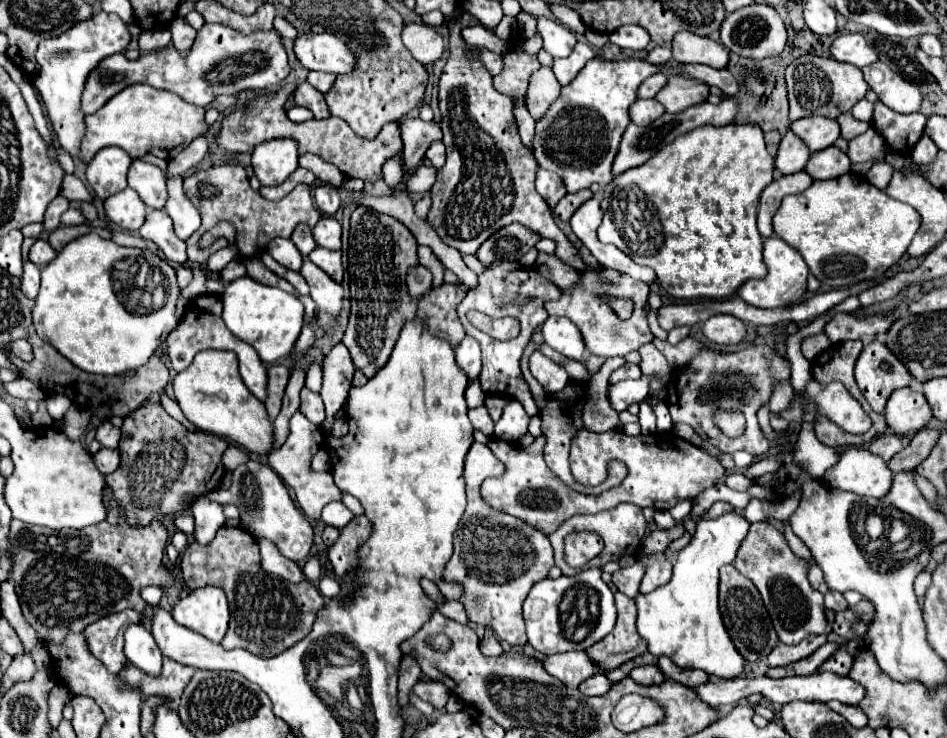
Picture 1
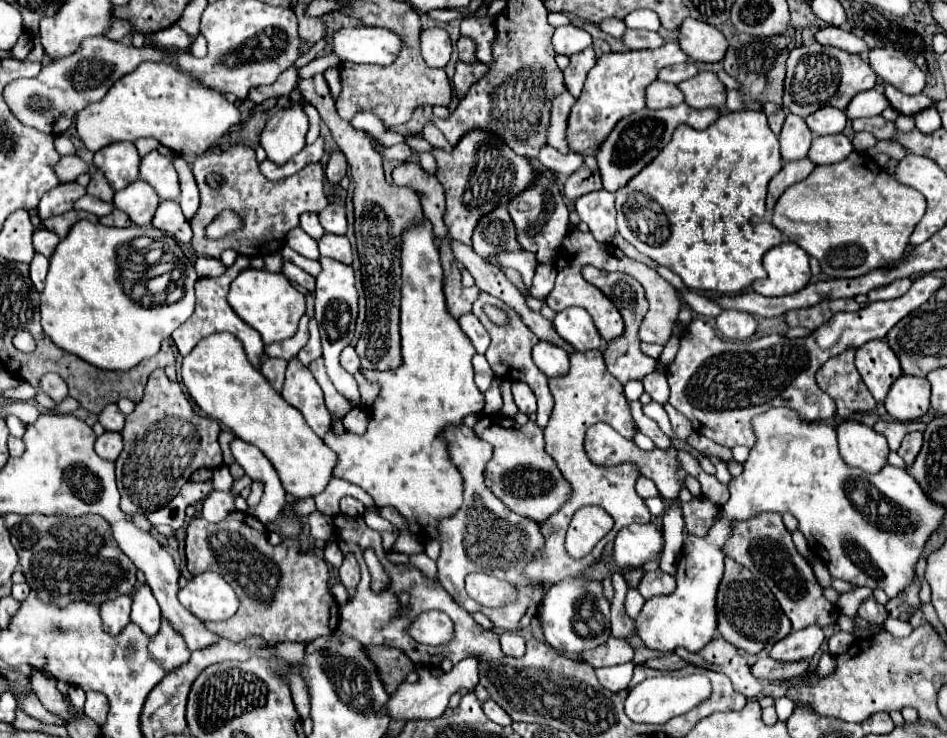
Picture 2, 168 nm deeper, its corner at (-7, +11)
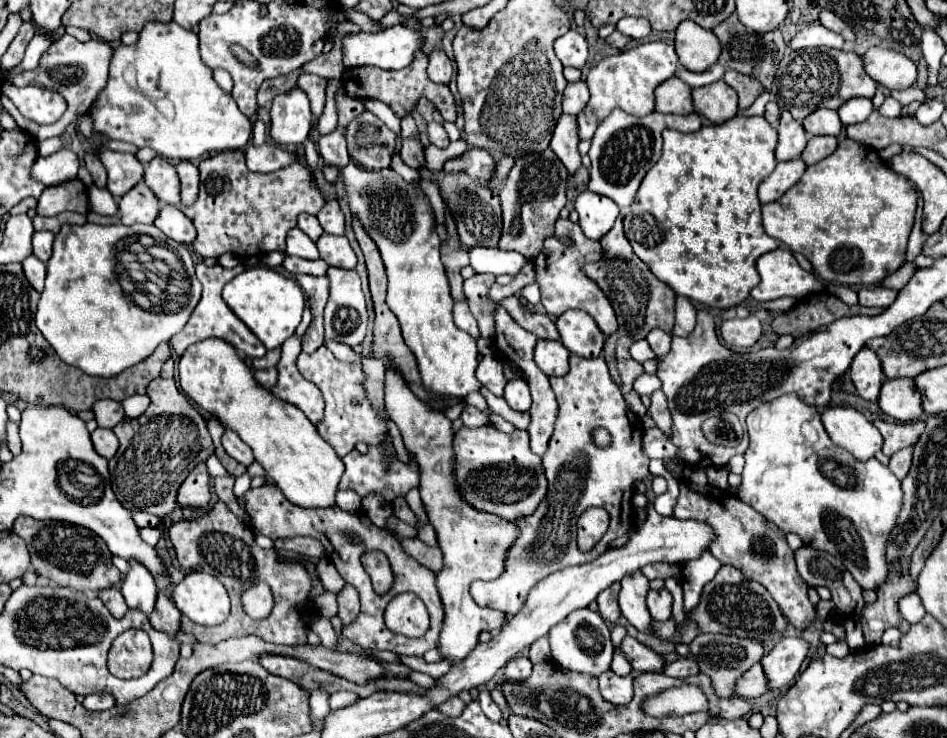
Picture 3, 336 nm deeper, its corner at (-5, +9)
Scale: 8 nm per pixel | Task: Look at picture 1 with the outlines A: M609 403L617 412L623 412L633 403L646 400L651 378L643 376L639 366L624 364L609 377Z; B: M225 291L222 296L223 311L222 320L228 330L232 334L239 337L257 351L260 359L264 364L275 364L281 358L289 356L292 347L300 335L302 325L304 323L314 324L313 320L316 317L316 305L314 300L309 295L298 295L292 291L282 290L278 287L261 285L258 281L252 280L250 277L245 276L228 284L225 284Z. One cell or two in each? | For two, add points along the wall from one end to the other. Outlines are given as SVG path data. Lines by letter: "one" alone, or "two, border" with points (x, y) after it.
A: two, border (643, 376), (637, 379), (625, 378), (610, 386)
B: two, border (298, 296), (297, 299), (303, 307), (302, 318), (305, 322)

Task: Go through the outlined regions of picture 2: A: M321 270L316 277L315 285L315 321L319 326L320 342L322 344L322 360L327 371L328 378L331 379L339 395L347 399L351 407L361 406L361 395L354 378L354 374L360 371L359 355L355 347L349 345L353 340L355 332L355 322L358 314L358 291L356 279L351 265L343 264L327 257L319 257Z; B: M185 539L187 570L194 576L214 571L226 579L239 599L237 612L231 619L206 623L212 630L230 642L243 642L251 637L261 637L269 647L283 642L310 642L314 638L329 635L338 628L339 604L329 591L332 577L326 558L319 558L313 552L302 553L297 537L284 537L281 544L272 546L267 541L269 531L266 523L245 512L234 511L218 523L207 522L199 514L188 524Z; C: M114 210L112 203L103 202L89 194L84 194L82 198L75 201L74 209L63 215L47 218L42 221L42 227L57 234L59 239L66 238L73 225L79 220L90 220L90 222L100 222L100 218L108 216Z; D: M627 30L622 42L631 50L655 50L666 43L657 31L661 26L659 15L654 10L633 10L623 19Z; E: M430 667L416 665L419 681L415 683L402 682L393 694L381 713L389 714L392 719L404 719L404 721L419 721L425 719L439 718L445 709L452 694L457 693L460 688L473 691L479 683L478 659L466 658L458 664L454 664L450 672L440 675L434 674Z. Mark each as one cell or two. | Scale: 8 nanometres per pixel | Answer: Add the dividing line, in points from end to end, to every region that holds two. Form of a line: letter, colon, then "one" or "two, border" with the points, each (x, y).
A: two, border (348, 345), (341, 351), (339, 362), (345, 370), (353, 375)
B: one
C: two, border (74, 209), (89, 211), (99, 219)
D: two, border (627, 29), (642, 28), (656, 32)
E: one

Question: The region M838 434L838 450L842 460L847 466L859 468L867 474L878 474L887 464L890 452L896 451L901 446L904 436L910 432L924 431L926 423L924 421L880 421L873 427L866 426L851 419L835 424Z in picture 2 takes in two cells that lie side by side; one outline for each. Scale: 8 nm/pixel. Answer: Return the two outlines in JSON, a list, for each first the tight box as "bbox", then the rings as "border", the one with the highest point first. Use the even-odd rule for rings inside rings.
[{"bbox":[835,419,891,474],"border":[[[851,419],[835,424],[838,450],[847,466],[859,468],[867,474],[878,474],[887,464],[891,449],[887,440],[866,426]]]},{"bbox":[874,421,926,451],"border":[[[880,421],[874,425],[875,432],[882,434],[887,440],[891,451],[896,451],[901,446],[904,436],[910,432],[924,431],[926,423],[924,421]]]}]

